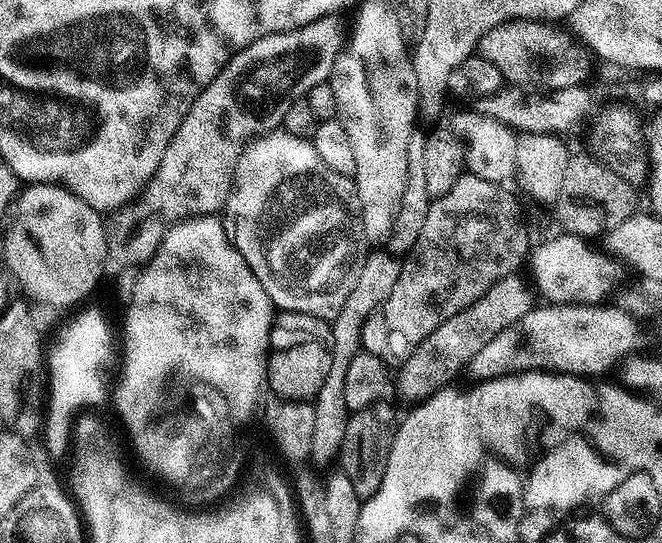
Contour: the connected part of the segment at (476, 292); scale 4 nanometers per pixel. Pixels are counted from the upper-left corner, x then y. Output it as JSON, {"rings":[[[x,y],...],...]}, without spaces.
{"rings":[[[465,174],[458,178],[458,182],[454,182],[454,186],[450,186],[450,190],[446,190],[446,194],[435,197],[429,203],[424,235],[403,257],[398,282],[394,282],[390,298],[386,298],[386,302],[374,309],[370,318],[366,318],[360,339],[363,351],[380,356],[386,362],[407,360],[440,323],[478,301],[499,279],[521,271],[520,263],[523,260],[525,263],[530,256],[528,224],[524,221],[524,212],[515,194],[506,189],[504,184]]]}

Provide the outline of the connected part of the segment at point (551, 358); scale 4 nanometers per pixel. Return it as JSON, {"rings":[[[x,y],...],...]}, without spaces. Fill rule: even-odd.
{"rings":[[[549,304],[544,308],[533,306],[522,318],[507,326],[500,334],[495,334],[478,354],[469,361],[466,372],[472,375],[476,382],[493,380],[499,376],[515,376],[522,372],[554,372],[566,376],[582,376],[585,378],[600,378],[607,368],[615,369],[620,361],[633,351],[636,344],[637,317],[621,308],[598,304]]]}

